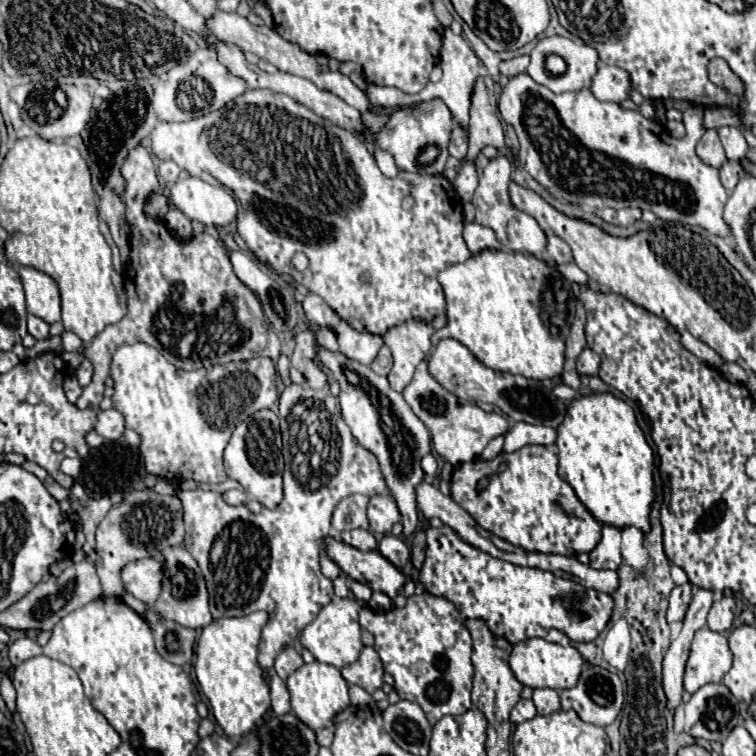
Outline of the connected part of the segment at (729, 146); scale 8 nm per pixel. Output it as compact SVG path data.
M724 126L724 128L718 130L718 136L720 136L720 142L722 142L724 150L726 150L728 160L742 160L742 158L746 156L748 144L746 144L746 140L744 140L742 130Z

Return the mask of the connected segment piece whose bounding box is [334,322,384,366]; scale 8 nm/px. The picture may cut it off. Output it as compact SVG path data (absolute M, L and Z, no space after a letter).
M340 322L334 328L334 332L337 335L338 344L342 344L340 350L348 358L358 360L360 364L366 364L366 366L370 366L372 360L376 360L376 352L380 352L380 344L384 344L382 336L360 333L350 328L350 324L346 322Z

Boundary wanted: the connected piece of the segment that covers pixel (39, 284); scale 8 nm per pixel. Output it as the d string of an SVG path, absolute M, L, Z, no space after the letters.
M22 266L18 270L24 292L26 292L26 308L30 314L42 318L44 322L58 322L60 320L60 290L58 284L44 272Z

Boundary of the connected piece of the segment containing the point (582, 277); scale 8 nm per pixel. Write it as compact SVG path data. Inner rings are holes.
M550 262L568 282L576 282L580 286L588 286L588 274L584 270L580 270L574 262L572 264L556 264L556 262Z

